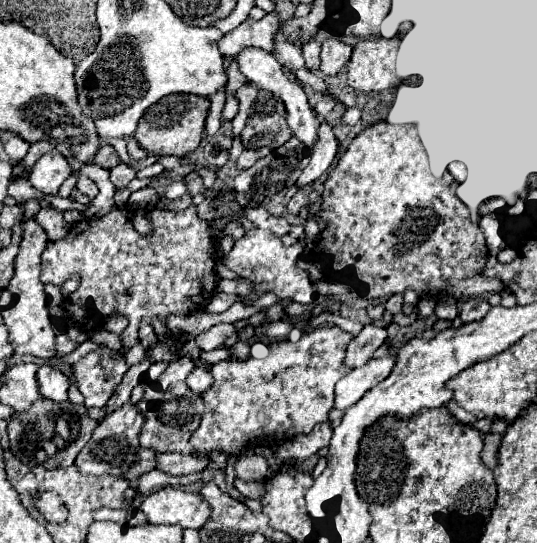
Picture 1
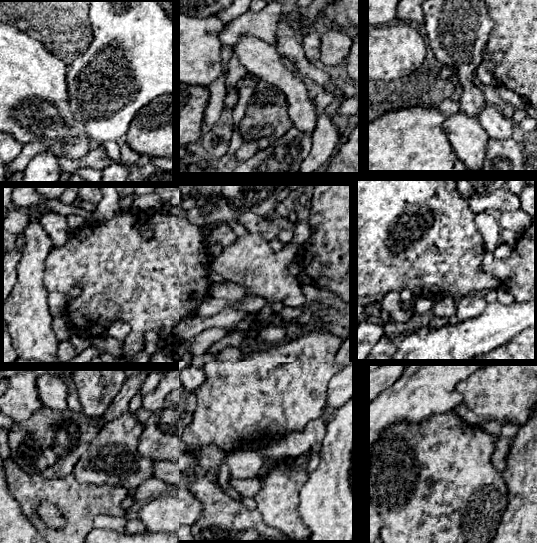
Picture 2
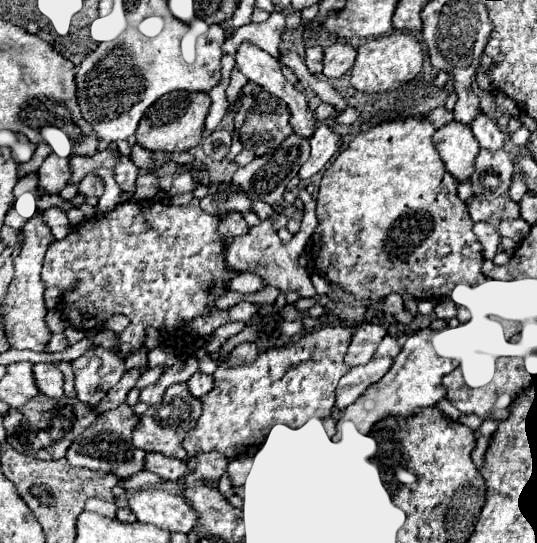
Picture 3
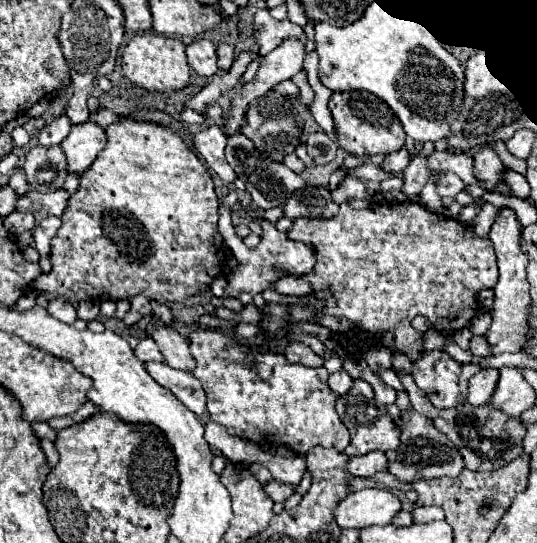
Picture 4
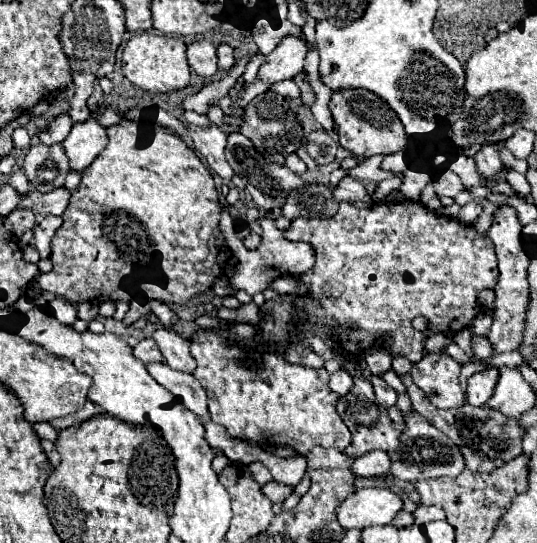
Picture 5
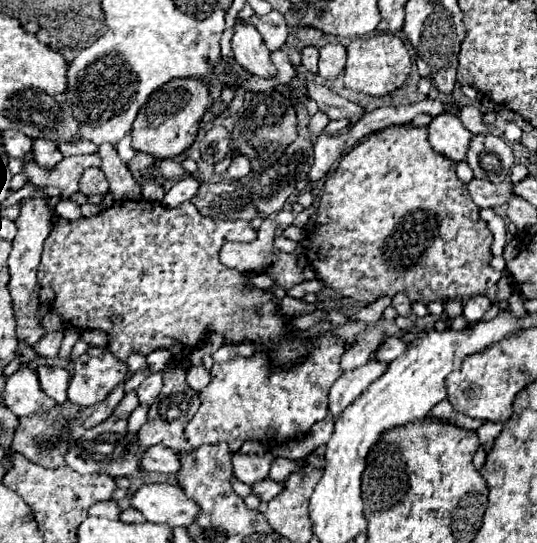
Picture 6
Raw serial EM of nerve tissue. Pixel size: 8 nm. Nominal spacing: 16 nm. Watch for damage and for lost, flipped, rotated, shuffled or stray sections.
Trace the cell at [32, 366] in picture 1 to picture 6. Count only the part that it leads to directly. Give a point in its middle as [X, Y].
[23, 392]

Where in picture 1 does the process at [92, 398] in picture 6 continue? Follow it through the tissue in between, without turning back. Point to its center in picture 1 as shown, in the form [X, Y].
[99, 374]

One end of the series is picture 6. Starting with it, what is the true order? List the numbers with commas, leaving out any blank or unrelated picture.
6, 5, 4, 3, 2, 1

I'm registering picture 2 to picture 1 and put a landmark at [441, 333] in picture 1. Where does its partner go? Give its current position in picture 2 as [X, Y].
[438, 330]

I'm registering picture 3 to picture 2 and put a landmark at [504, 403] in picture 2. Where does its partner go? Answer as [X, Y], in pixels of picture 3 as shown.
[487, 398]

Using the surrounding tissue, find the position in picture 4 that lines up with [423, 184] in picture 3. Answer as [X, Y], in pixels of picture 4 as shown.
[111, 182]

